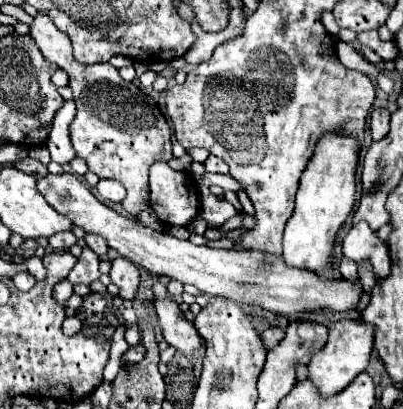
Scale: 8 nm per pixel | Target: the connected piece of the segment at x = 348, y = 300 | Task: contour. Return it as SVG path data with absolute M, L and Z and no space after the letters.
M47 173L43 179L37 181L37 189L55 211L69 217L77 227L85 229L87 233L99 233L101 237L105 237L109 247L119 251L121 257L127 257L135 265L149 269L153 275L165 275L169 279L195 285L203 293L221 295L241 303L245 301L249 305L259 305L273 313L299 313L315 309L349 311L355 309L359 301L359 283L351 283L347 279L321 281L315 273L309 273L305 269L291 269L285 265L281 257L267 257L263 253L211 249L207 245L197 247L191 241L179 241L169 233L155 231L149 225L137 221L135 217L119 215L107 203L99 201L91 193L87 183L73 173Z

